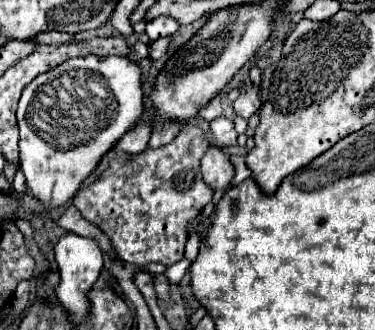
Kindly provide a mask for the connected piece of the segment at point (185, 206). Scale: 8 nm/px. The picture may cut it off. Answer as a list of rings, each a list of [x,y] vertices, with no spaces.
[[[184,123],[178,137],[164,147],[146,149],[138,155],[118,153],[94,183],[82,187],[76,193],[72,203],[78,207],[84,219],[98,225],[110,237],[116,255],[122,261],[136,263],[140,267],[146,267],[148,263],[174,265],[184,257],[184,245],[188,241],[190,223],[200,215],[204,205],[212,201],[214,195],[214,191],[208,189],[200,173],[200,157],[206,153],[208,147],[210,141],[206,133],[196,125]]]

